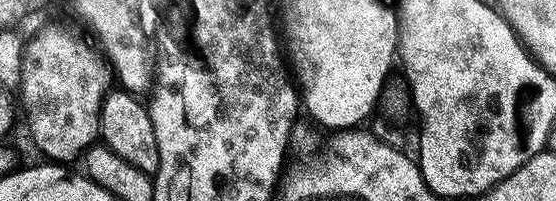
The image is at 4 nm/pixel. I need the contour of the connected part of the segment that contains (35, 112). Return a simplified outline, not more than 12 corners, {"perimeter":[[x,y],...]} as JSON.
{"perimeter":[[63,26],[25,46],[36,148],[75,164],[101,138],[107,58]]}

